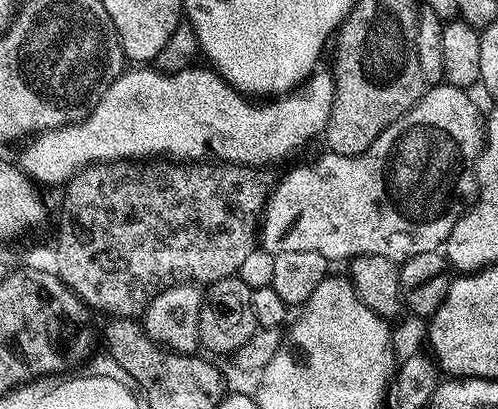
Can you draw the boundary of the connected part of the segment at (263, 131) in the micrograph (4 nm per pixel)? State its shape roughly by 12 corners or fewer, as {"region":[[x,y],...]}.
{"region":[[193,65],[125,70],[27,144],[67,184],[99,161],[264,165],[319,136],[331,70],[257,102]]}

